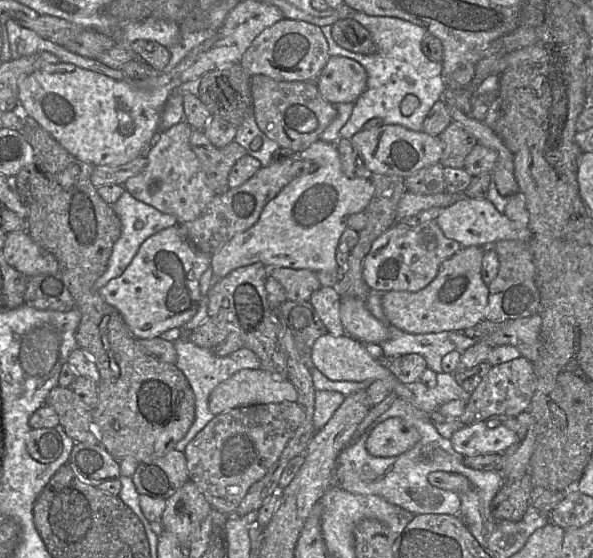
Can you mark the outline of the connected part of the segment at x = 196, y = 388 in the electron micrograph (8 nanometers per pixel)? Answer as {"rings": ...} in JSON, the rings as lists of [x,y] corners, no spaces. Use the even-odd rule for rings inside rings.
{"rings":[[[188,334],[173,342],[176,351],[176,367],[182,371],[188,380],[195,397],[195,419],[186,435],[176,444],[175,449],[184,452],[187,444],[202,430],[215,416],[208,408],[208,399],[212,390],[221,382],[242,369],[259,369],[261,363],[254,352],[242,347],[231,354],[218,357],[212,351],[195,345],[188,339]]]}

